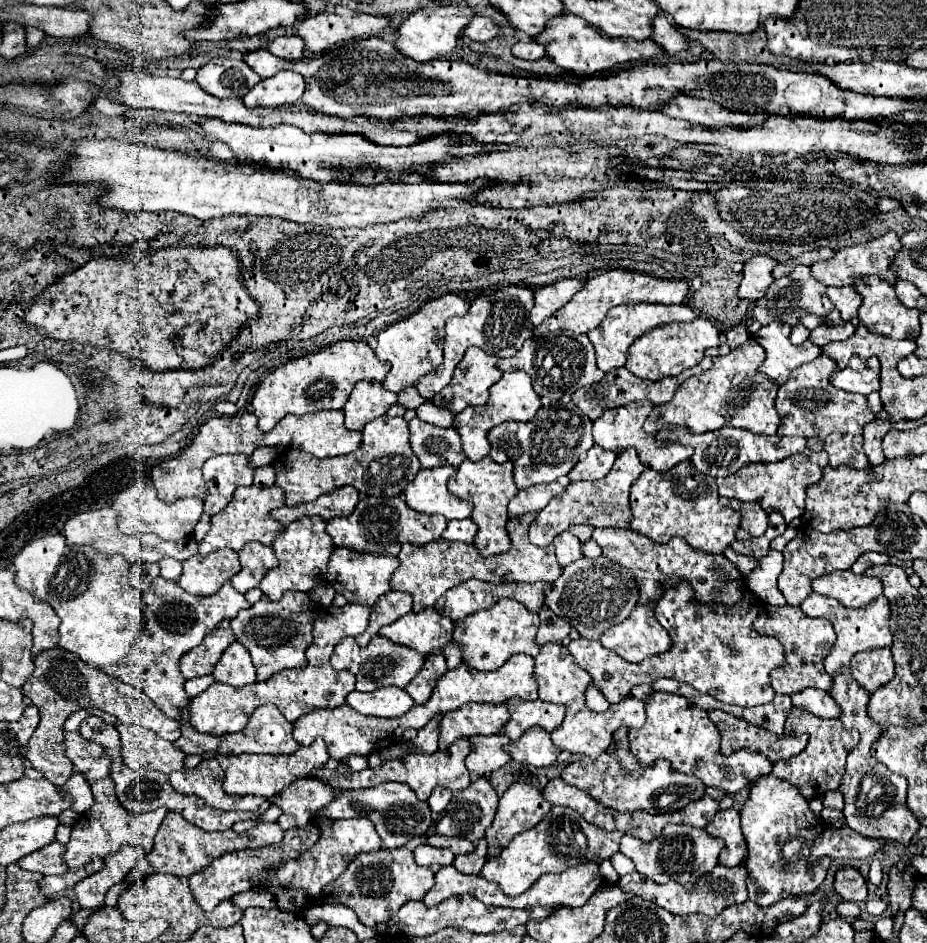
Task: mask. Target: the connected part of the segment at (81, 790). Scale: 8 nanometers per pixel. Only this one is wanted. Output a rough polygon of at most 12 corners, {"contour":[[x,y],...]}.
{"contour":[[74,773],[60,793],[72,799],[72,811],[92,807],[92,791],[82,773]]}

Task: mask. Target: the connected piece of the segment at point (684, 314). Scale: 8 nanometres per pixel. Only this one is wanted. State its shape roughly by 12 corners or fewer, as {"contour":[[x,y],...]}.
{"contour":[[616,305],[588,333],[598,367],[624,367],[646,331],[696,319],[688,305]]}

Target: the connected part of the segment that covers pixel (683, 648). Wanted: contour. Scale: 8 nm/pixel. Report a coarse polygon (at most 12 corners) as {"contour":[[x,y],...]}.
{"contour":[[666,589],[668,653],[628,663],[600,641],[568,651],[610,705],[670,677],[754,707],[784,647],[754,631],[756,595],[716,611]]}

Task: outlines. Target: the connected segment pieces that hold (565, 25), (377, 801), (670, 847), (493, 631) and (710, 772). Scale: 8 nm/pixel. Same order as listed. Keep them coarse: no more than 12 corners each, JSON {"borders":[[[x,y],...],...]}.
{"borders":[[[566,13],[536,37],[584,77],[658,59],[658,43],[612,39]],[[404,783],[342,791],[314,819],[370,817],[388,849],[432,825],[428,803]],[[666,825],[652,841],[620,851],[656,883],[692,887],[718,865],[724,841]],[[514,599],[454,623],[462,659],[494,671],[538,655],[540,619]],[[654,693],[629,730],[640,765],[668,759],[704,785],[736,793],[772,763],[720,753],[708,713]]]}

